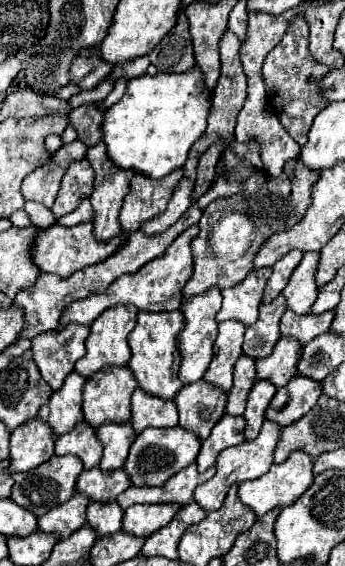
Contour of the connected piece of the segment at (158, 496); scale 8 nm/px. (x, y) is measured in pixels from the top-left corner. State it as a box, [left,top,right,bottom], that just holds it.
[117,466,215,510]

